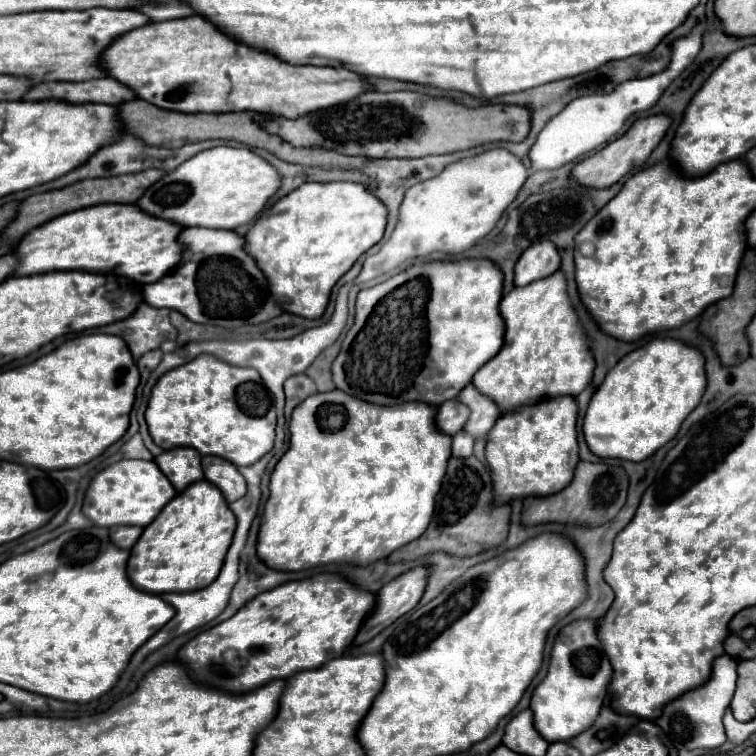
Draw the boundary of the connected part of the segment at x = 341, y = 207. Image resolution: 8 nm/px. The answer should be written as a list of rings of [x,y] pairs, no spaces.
[[[304,183],[260,215],[256,225],[246,235],[246,249],[256,257],[260,269],[264,269],[272,285],[272,295],[286,313],[294,313],[306,319],[318,319],[328,305],[330,291],[336,281],[358,261],[362,253],[366,253],[384,237],[386,217],[388,211],[382,201],[376,199],[360,183]]]

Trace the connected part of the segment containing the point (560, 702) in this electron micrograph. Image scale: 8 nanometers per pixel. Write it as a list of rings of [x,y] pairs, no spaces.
[[[578,619],[562,627],[556,635],[550,667],[546,679],[534,689],[530,709],[534,711],[534,727],[538,733],[554,741],[570,741],[576,733],[582,733],[598,717],[608,685],[612,679],[610,659],[598,639],[598,619]]]

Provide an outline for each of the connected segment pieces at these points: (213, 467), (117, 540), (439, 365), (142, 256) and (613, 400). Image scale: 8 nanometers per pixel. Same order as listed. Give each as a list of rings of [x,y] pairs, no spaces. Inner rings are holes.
[[[202,457],[202,469],[204,469],[204,477],[222,491],[228,503],[244,497],[246,481],[236,465],[220,457]]]
[[[110,527],[108,535],[110,541],[120,549],[132,549],[132,545],[138,541],[142,529],[140,527]]]
[[[488,259],[416,263],[388,281],[358,293],[356,323],[352,329],[392,329],[392,313],[424,313],[424,321],[428,321],[428,353],[424,353],[424,365],[420,365],[420,377],[416,377],[416,385],[412,385],[408,401],[422,401],[426,405],[438,407],[444,401],[456,399],[458,393],[470,383],[472,375],[500,351],[504,341],[504,321],[498,311],[500,297],[502,271]]]
[[[134,203],[120,205],[96,205],[58,217],[56,221],[28,233],[16,247],[20,257],[20,269],[14,275],[38,275],[48,271],[92,271],[92,273],[114,273],[128,277],[138,283],[156,283],[160,277],[170,273],[182,257],[184,245],[178,237],[180,225],[152,217],[138,209]]]
[[[652,339],[608,371],[588,405],[582,425],[584,439],[590,451],[602,459],[640,463],[678,433],[682,421],[700,403],[704,389],[704,357],[698,349],[676,339]]]

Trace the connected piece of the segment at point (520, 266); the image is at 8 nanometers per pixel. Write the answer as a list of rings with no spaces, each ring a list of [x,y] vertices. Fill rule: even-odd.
[[[540,241],[532,247],[528,247],[522,257],[516,263],[516,275],[514,275],[514,285],[524,287],[534,283],[536,279],[544,279],[552,273],[556,273],[560,267],[560,255],[548,241]]]

